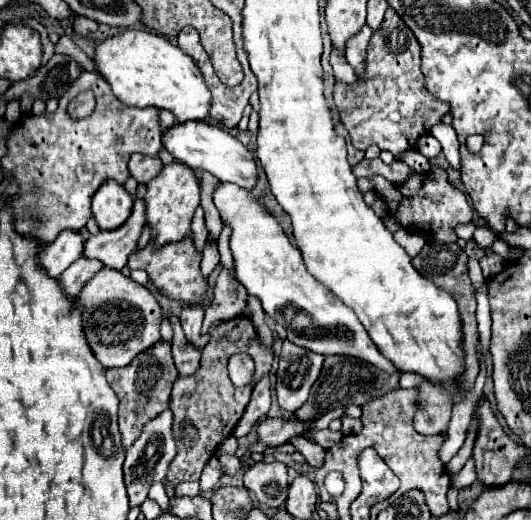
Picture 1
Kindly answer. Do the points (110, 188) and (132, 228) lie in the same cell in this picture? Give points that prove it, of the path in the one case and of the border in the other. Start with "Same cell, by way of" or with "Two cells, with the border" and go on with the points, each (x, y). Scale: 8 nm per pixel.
Two cells, with the border (101, 231), (117, 230), (120, 226), (122, 226), (122, 224), (126, 222), (126, 220), (130, 217), (130, 214), (132, 213), (133, 203), (135, 199)

